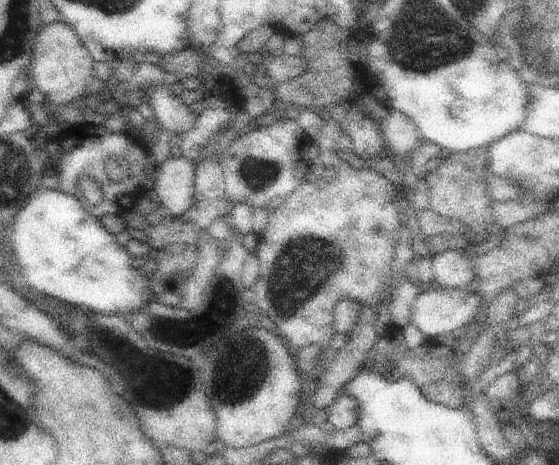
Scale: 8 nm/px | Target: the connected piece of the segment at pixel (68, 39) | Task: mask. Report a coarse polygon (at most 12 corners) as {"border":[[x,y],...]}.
{"border":[[66,22],[40,28],[26,78],[54,106],[84,100],[96,60]]}

